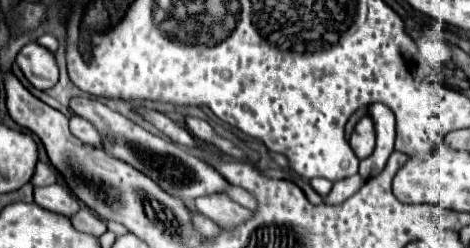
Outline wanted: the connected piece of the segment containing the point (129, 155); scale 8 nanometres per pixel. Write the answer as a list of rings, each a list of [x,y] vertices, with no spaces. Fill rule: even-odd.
[[[73,97],[69,102],[70,108],[91,121],[103,135],[107,135],[107,147],[103,147],[107,153],[115,155],[117,159],[127,161],[135,169],[143,171],[151,179],[155,179],[169,195],[179,197],[179,199],[197,199],[203,195],[213,195],[213,193],[227,193],[229,183],[225,177],[221,177],[211,165],[201,161],[199,157],[191,155],[185,149],[179,149],[173,141],[165,141],[163,137],[157,137],[149,131],[145,131],[141,125],[125,119],[123,115],[111,111],[97,99],[85,99],[85,97]]]

